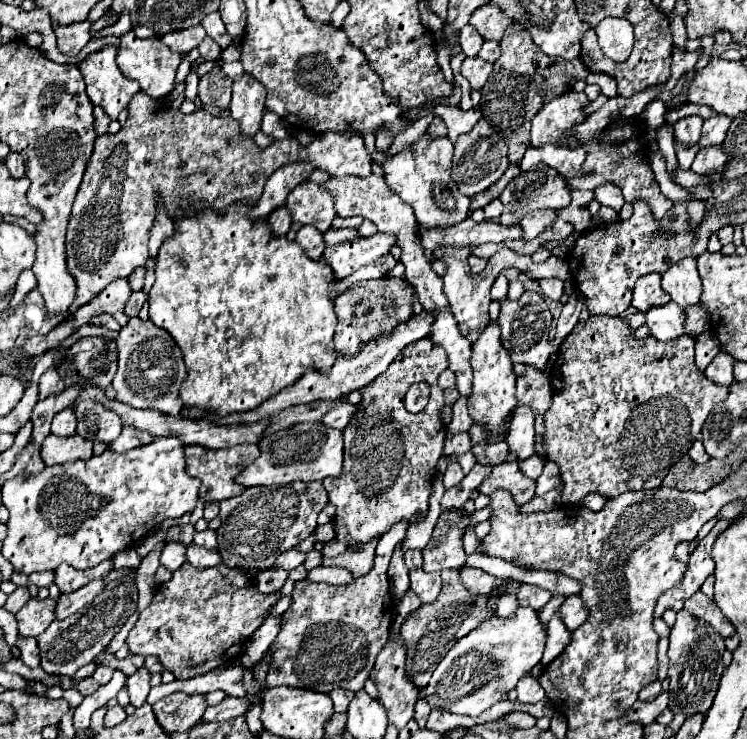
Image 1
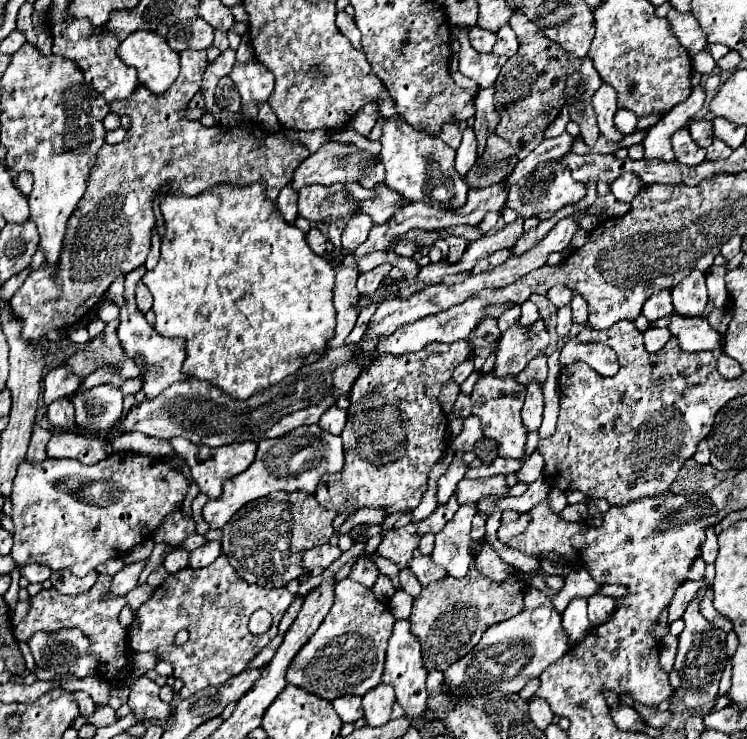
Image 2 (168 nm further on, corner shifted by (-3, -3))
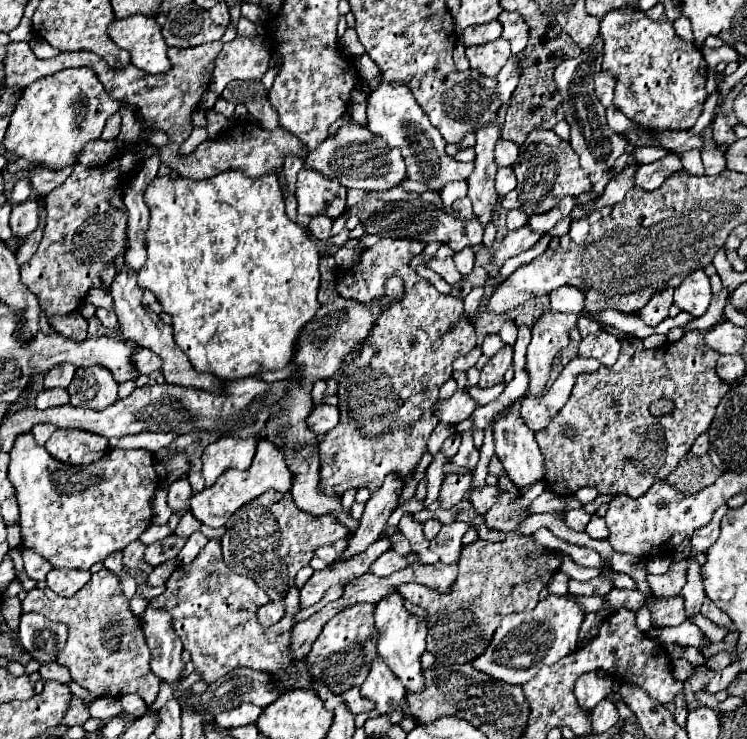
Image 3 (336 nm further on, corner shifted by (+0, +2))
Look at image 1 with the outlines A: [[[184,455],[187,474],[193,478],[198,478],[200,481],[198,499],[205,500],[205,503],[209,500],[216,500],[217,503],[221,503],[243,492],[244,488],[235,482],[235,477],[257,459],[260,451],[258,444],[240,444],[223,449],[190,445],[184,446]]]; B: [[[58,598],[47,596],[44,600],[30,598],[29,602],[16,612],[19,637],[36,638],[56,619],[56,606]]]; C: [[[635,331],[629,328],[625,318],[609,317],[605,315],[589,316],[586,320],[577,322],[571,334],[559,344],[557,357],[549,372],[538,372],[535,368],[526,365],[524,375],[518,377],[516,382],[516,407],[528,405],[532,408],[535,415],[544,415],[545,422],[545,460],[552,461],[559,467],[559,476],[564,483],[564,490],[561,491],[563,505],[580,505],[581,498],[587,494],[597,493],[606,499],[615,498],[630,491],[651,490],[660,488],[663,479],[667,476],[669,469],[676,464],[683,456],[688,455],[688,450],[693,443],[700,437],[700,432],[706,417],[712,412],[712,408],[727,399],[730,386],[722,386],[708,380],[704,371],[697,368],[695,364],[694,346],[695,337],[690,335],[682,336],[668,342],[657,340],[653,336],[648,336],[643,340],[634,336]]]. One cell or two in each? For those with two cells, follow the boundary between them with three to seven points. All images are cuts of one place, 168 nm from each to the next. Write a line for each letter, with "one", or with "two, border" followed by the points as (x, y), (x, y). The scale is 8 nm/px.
A: one
B: one
C: two, border (549, 372), (552, 397), (544, 415)

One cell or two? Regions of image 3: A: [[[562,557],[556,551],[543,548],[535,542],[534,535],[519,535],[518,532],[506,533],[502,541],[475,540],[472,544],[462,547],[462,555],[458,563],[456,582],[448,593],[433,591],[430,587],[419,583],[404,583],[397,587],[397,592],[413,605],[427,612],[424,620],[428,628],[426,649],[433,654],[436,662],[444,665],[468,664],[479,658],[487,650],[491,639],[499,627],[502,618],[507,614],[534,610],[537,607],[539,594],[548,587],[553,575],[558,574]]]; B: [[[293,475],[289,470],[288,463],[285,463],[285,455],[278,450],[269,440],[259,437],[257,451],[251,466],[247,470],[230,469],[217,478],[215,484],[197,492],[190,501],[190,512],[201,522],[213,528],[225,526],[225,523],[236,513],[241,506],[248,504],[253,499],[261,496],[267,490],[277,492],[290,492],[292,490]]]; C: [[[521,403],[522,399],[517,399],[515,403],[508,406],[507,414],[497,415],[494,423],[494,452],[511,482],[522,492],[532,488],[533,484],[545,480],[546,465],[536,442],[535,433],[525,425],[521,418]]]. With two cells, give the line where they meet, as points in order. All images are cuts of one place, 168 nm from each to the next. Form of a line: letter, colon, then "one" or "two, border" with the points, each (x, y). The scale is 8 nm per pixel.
A: one
B: one
C: one

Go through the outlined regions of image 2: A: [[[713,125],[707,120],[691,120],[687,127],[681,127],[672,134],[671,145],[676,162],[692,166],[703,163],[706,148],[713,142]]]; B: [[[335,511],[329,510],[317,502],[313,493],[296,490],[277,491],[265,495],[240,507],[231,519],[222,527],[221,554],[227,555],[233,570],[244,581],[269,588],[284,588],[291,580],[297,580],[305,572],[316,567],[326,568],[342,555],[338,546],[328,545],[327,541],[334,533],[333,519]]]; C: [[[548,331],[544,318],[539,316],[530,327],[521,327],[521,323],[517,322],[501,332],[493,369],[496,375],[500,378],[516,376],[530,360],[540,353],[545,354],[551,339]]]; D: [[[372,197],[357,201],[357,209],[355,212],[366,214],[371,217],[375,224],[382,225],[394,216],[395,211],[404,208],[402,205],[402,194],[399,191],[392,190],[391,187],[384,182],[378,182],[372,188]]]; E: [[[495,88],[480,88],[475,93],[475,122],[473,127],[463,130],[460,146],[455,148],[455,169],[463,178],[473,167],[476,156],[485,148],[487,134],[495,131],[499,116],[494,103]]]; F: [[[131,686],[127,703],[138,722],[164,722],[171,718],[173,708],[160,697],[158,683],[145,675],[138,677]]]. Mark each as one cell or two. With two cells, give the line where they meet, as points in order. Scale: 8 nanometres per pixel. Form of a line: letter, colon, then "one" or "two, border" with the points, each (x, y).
A: two, border (687, 127), (689, 135), (700, 146), (705, 148)
B: two, border (326, 544), (308, 548), (303, 553), (300, 561), (305, 571)
C: one
D: one
E: two, border (473, 127), (476, 150), (479, 153)
F: one

